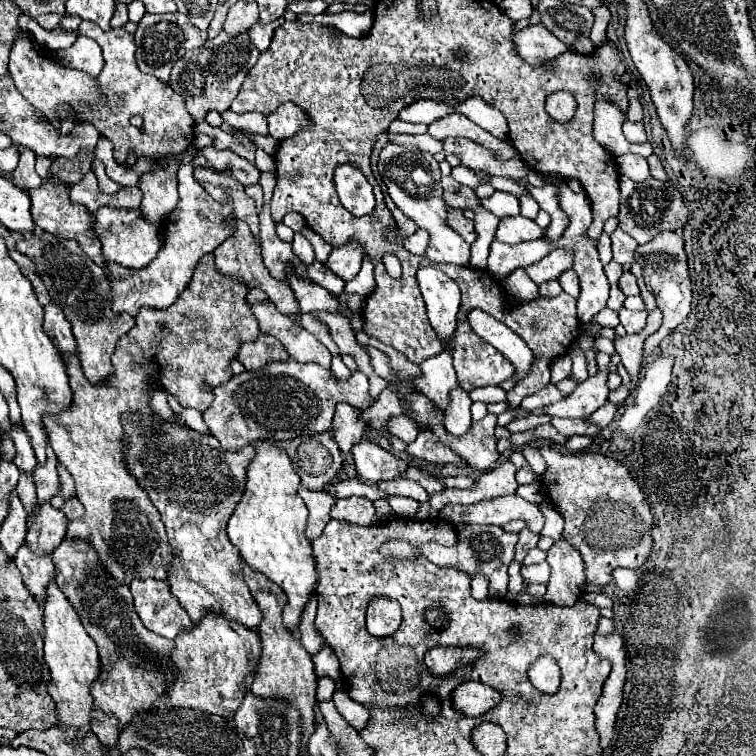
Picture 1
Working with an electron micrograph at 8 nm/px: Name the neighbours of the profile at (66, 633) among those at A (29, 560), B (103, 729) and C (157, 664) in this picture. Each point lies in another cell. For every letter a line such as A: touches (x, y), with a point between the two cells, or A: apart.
A: touches (46, 593)
B: touches (91, 718)
C: touches (88, 634)

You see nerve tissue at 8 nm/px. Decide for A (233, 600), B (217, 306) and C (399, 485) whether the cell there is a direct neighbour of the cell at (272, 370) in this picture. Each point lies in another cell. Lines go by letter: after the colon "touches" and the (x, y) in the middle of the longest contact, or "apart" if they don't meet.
A: touches (228, 449)
B: touches (213, 392)
C: apart

